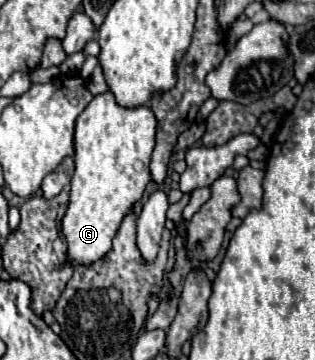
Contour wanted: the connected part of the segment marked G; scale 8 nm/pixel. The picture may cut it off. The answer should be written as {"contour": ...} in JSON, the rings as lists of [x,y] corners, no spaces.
{"contour":[[[111,91],[95,95],[85,111],[77,117],[75,125],[75,171],[71,177],[71,199],[63,217],[63,235],[69,245],[71,263],[93,263],[111,251],[111,239],[115,237],[121,219],[141,199],[147,183],[151,181],[151,151],[155,145],[157,119],[147,105],[121,107]]]}

